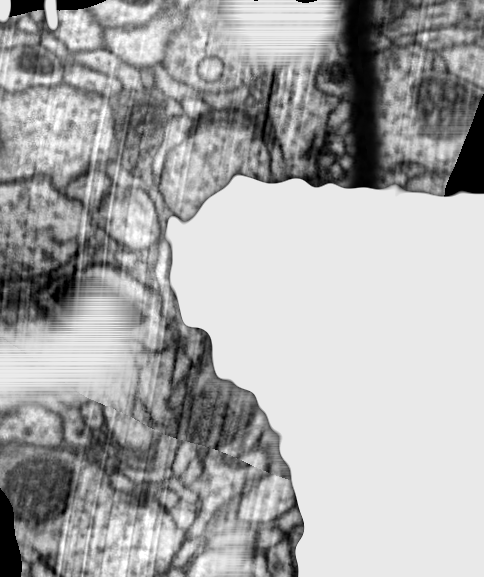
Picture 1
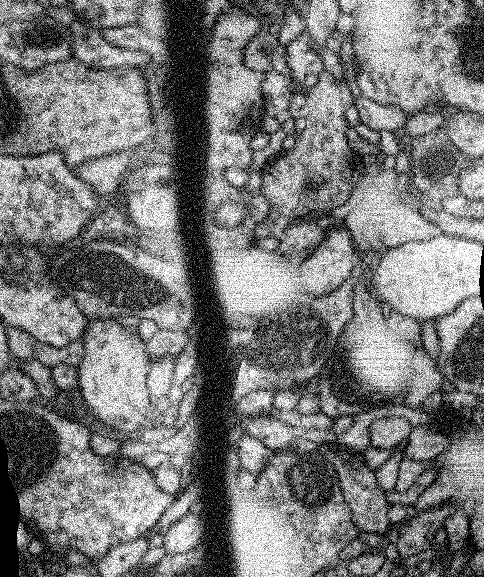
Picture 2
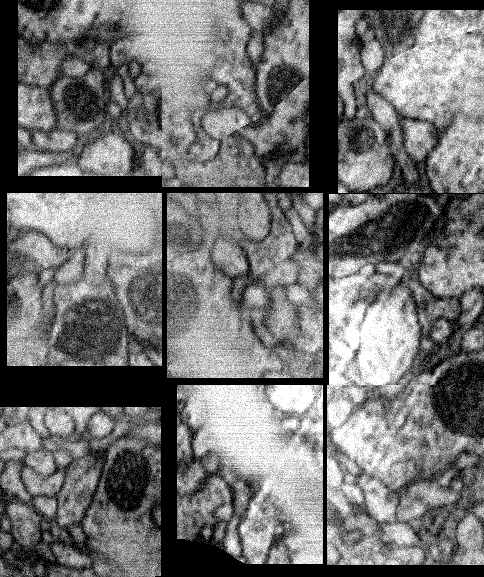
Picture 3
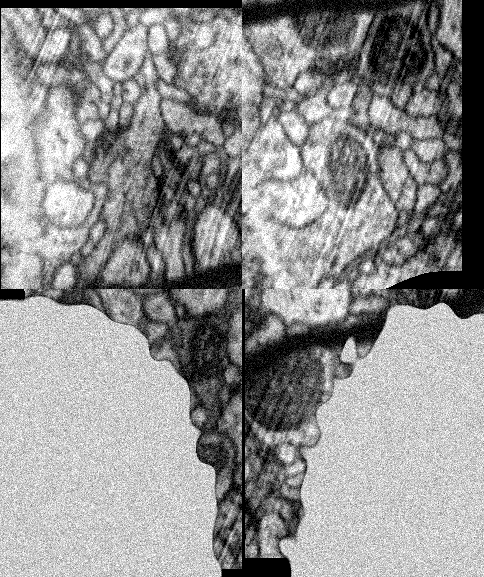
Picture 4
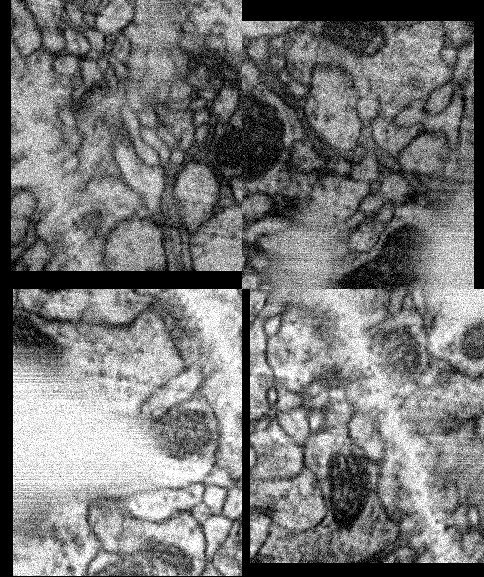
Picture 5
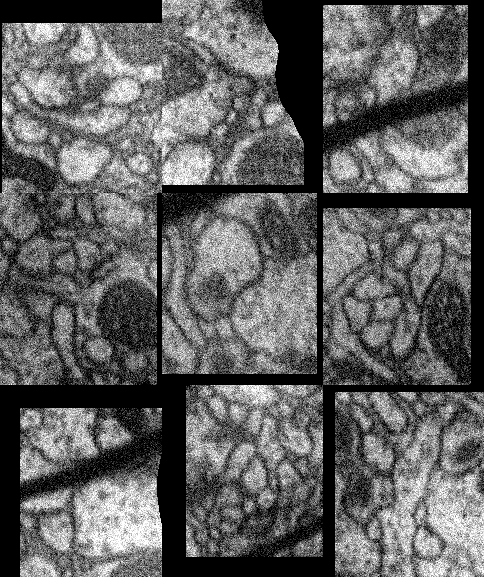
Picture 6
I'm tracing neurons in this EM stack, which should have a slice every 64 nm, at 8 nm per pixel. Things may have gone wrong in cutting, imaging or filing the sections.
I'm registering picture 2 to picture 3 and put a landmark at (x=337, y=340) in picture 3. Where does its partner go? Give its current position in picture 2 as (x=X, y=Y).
(x=176, y=394)

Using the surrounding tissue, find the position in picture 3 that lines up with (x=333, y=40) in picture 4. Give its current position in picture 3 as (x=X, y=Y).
(x=154, y=314)

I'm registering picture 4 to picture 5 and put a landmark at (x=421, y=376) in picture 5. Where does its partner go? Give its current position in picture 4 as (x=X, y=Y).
(x=426, y=69)

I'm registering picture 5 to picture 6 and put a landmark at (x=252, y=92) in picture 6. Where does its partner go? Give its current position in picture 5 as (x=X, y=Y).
(x=264, y=53)

